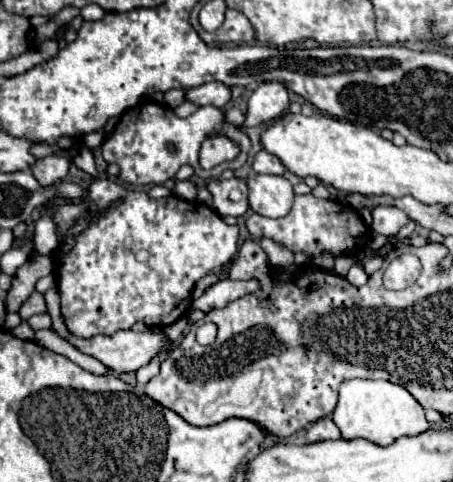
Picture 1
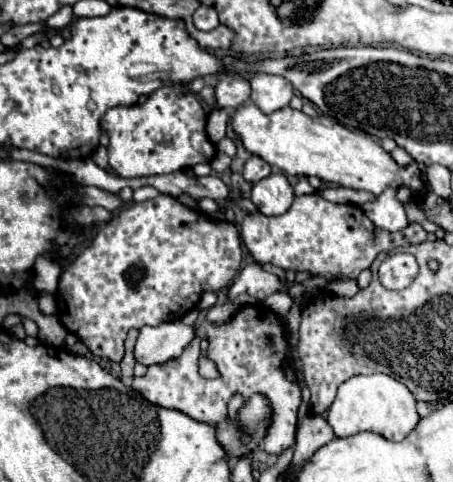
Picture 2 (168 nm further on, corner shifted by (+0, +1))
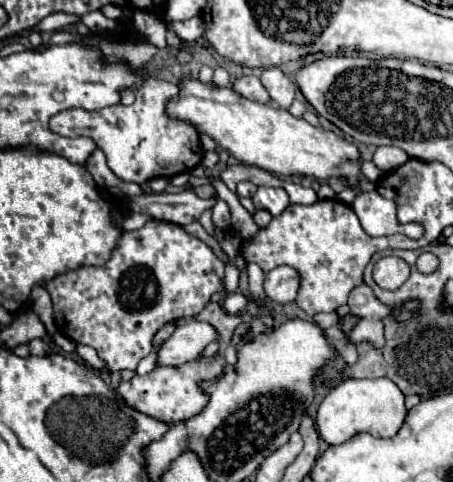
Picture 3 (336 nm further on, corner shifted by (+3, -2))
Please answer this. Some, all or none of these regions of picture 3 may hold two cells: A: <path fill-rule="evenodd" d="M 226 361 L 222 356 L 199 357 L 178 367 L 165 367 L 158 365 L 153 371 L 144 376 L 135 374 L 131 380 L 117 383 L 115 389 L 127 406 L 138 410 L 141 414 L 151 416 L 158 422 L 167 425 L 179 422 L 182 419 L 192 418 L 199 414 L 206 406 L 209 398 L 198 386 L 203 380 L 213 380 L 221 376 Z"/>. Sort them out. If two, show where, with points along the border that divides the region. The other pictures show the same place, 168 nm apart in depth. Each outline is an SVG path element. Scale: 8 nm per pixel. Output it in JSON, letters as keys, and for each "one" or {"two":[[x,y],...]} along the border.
{"A":"one"}

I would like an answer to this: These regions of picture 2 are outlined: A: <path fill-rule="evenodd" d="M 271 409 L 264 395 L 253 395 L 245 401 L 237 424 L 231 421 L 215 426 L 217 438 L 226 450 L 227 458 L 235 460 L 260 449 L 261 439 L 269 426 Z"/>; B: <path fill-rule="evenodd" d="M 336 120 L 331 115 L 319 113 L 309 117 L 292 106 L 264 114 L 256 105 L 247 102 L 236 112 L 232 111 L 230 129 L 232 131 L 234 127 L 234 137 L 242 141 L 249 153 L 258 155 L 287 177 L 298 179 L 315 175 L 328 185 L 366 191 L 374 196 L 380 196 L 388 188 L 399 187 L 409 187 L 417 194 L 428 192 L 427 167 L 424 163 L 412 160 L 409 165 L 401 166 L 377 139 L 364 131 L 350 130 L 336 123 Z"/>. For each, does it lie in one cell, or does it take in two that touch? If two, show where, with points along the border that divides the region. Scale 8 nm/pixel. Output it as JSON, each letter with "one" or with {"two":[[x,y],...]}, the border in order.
{"A":"one","B":"one"}

